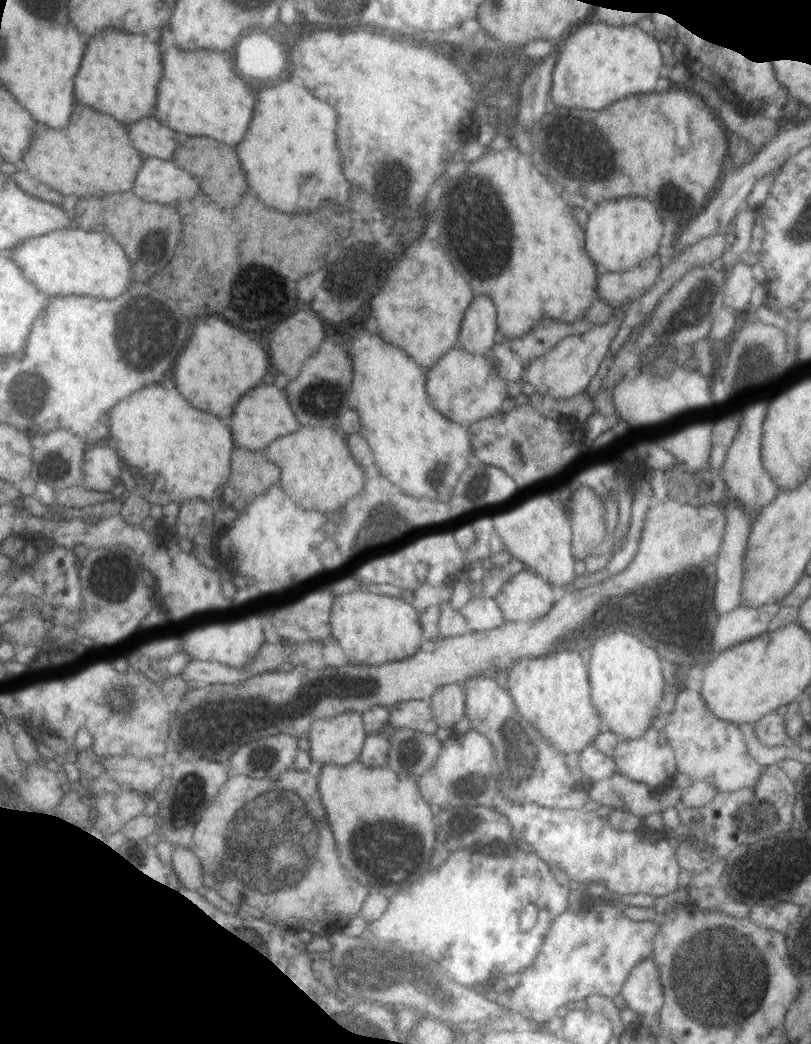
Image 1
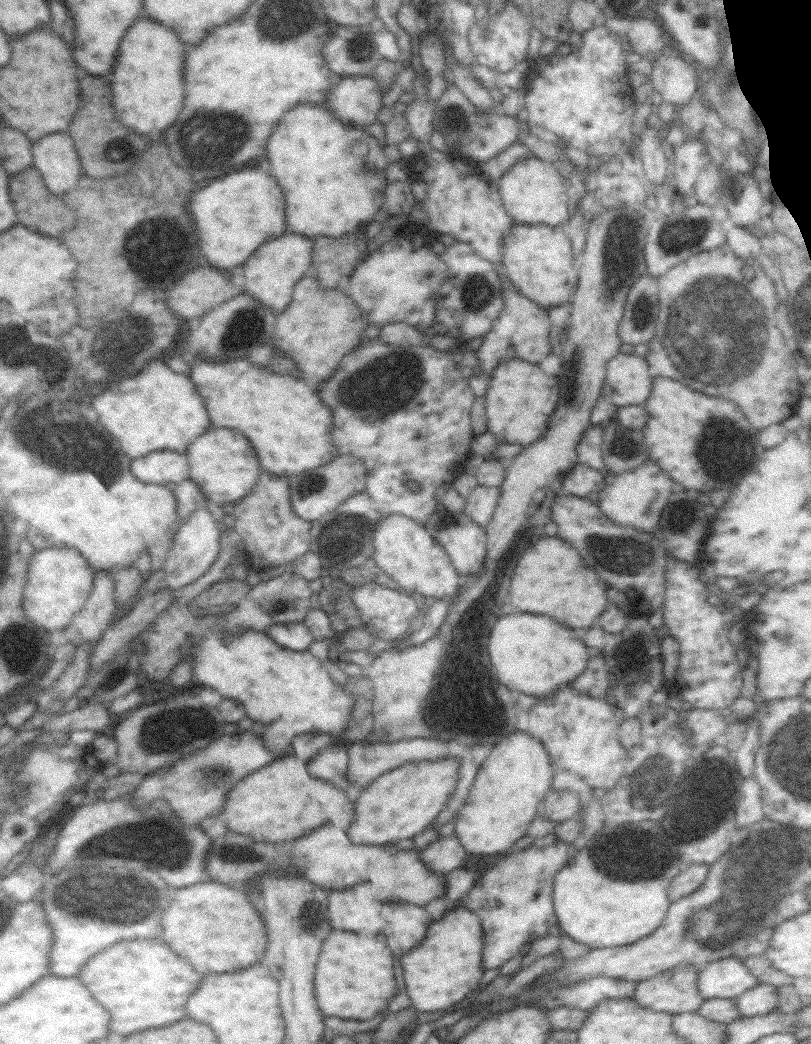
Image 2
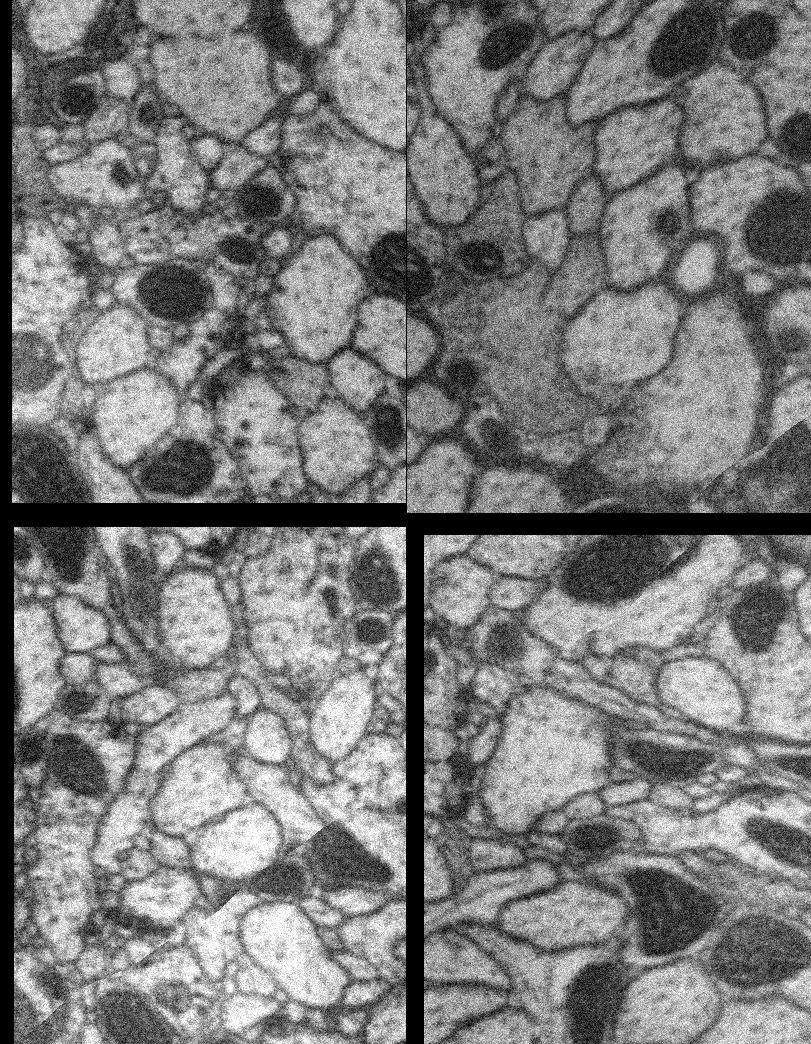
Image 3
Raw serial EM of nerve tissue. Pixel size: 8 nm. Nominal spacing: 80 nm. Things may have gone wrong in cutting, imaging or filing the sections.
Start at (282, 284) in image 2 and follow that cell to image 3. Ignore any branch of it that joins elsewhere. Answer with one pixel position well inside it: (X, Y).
(357, 381)

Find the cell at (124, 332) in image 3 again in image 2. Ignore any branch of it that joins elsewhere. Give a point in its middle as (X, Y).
(533, 193)

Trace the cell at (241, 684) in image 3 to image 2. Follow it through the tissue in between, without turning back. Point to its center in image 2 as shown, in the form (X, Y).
(480, 505)

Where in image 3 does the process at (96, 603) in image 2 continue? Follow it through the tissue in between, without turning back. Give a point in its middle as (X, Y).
(634, 671)

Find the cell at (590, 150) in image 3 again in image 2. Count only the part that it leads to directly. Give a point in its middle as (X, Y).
(38, 95)

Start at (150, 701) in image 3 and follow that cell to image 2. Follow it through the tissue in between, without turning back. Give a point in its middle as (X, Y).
(583, 481)

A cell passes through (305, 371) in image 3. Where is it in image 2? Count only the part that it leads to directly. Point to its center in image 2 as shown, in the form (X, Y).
(331, 261)

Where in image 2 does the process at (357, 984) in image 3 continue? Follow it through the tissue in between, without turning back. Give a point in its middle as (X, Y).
(446, 854)

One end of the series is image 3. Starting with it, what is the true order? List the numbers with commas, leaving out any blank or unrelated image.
3, 1, 2

